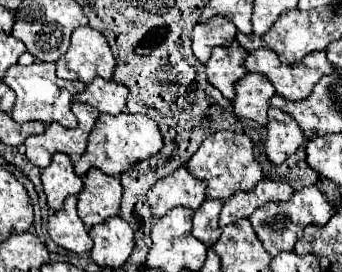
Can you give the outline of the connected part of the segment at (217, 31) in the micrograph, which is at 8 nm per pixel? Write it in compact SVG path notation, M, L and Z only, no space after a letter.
M214 16L204 24L196 24L192 30L194 56L206 64L214 46L230 46L236 36L234 22L226 16Z

